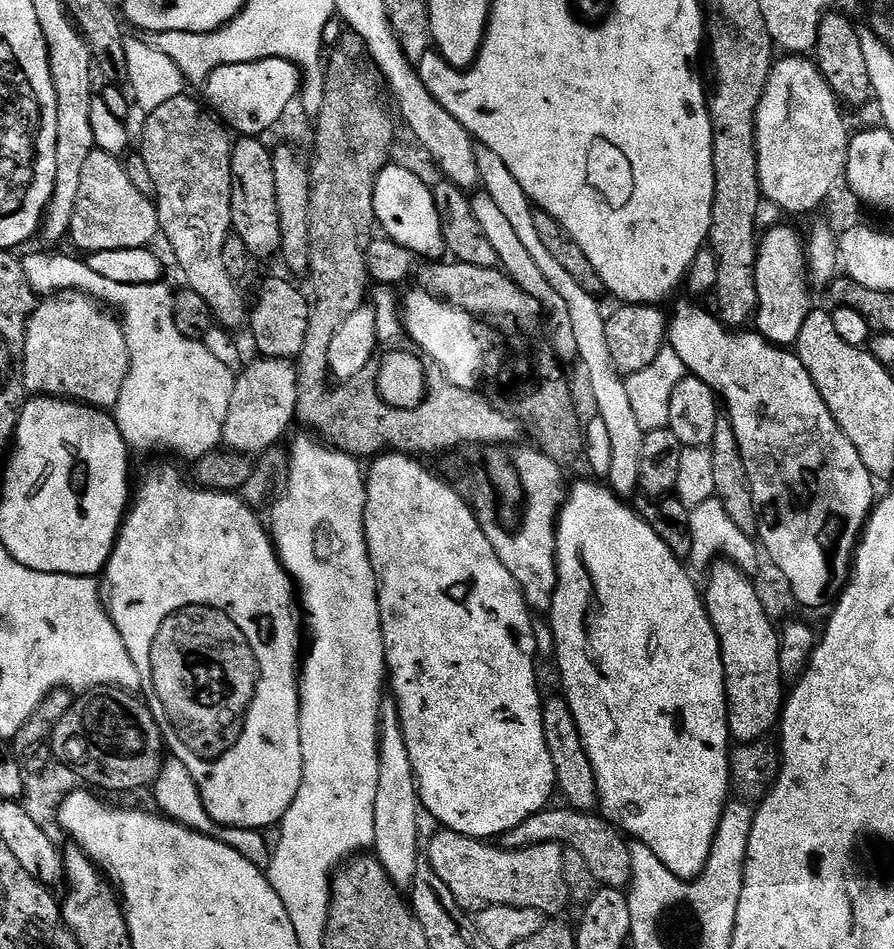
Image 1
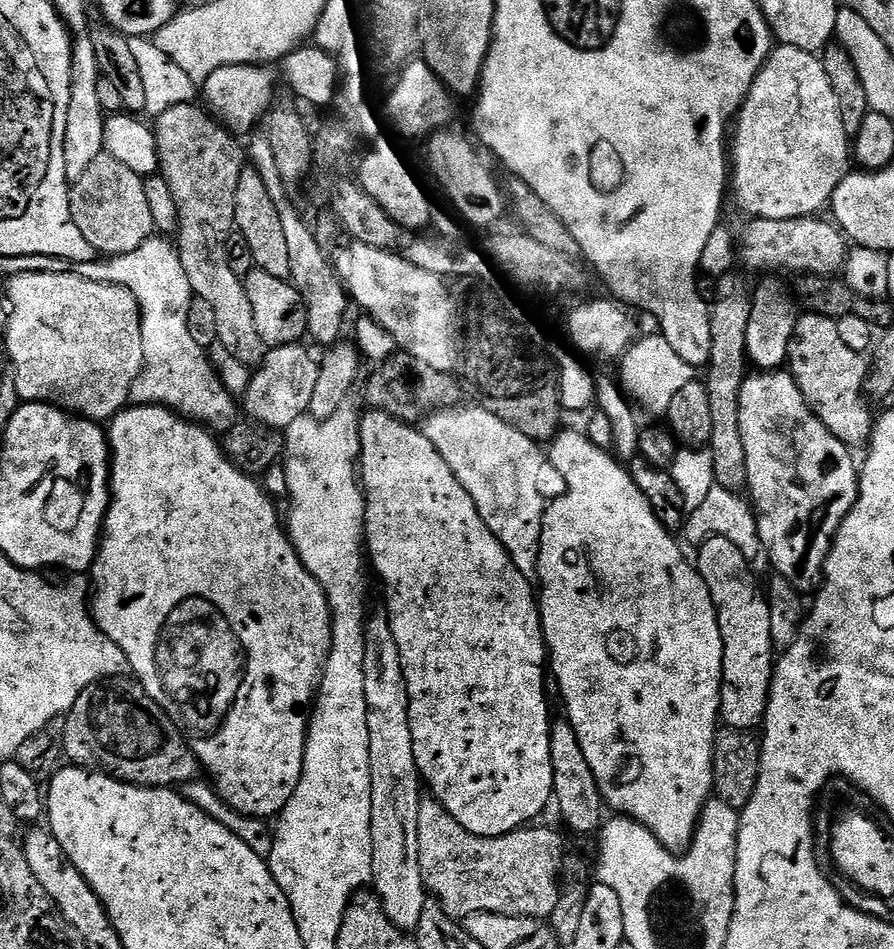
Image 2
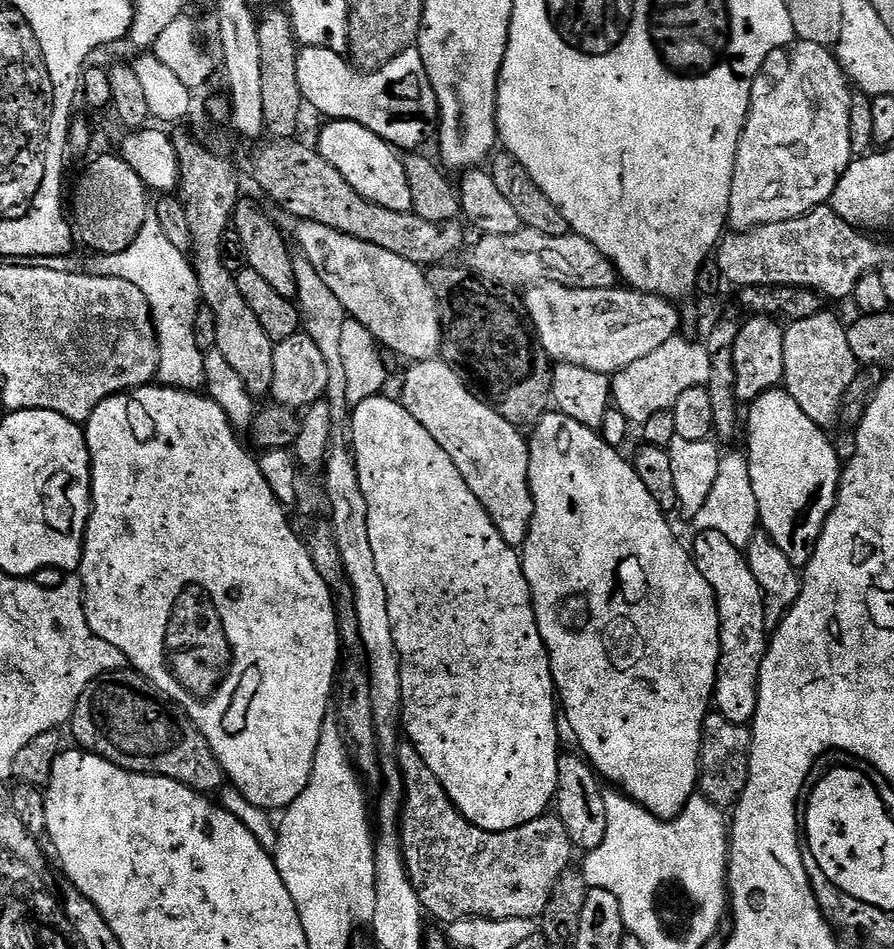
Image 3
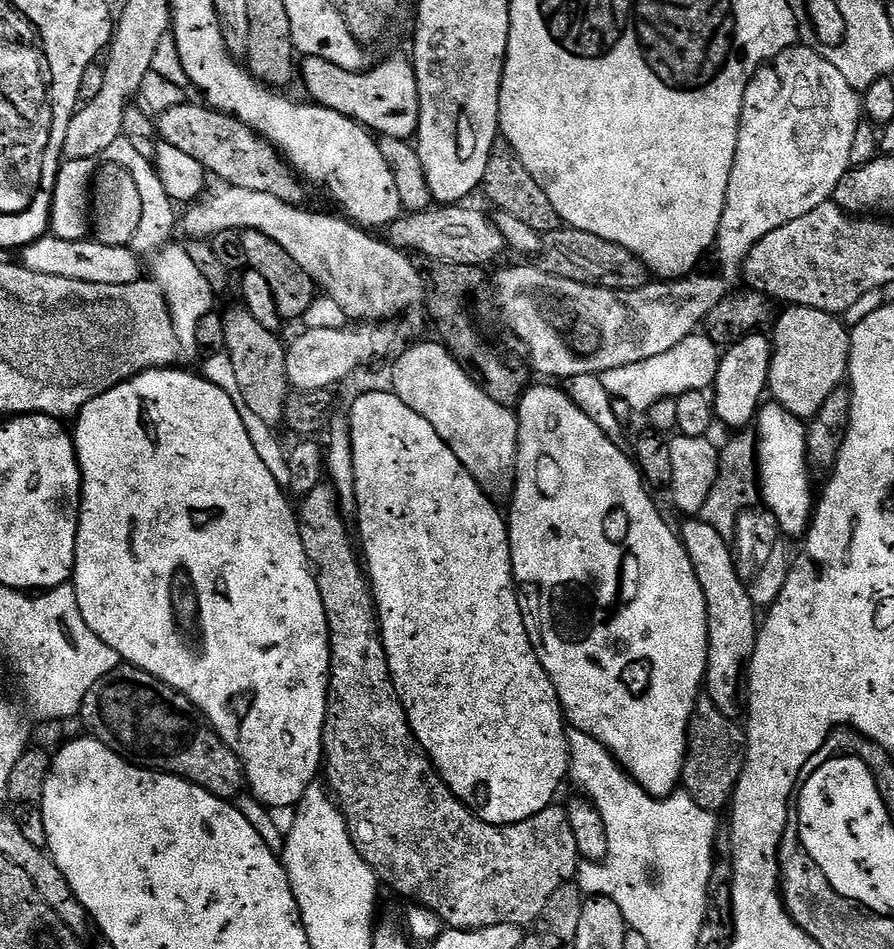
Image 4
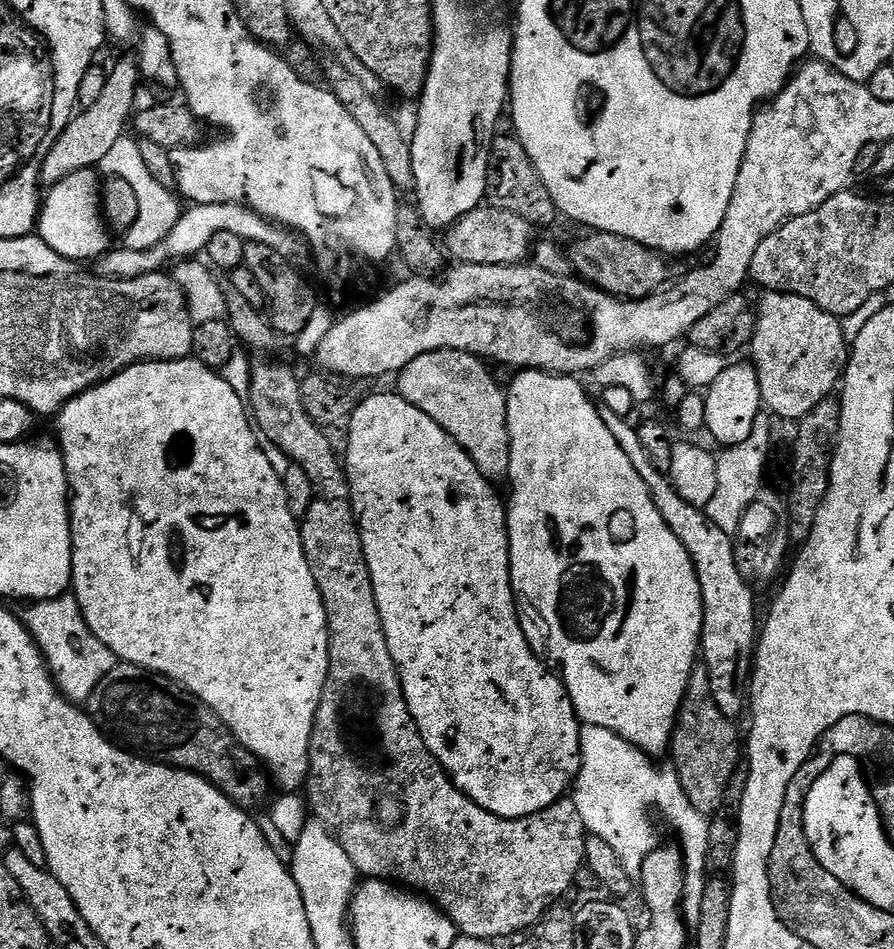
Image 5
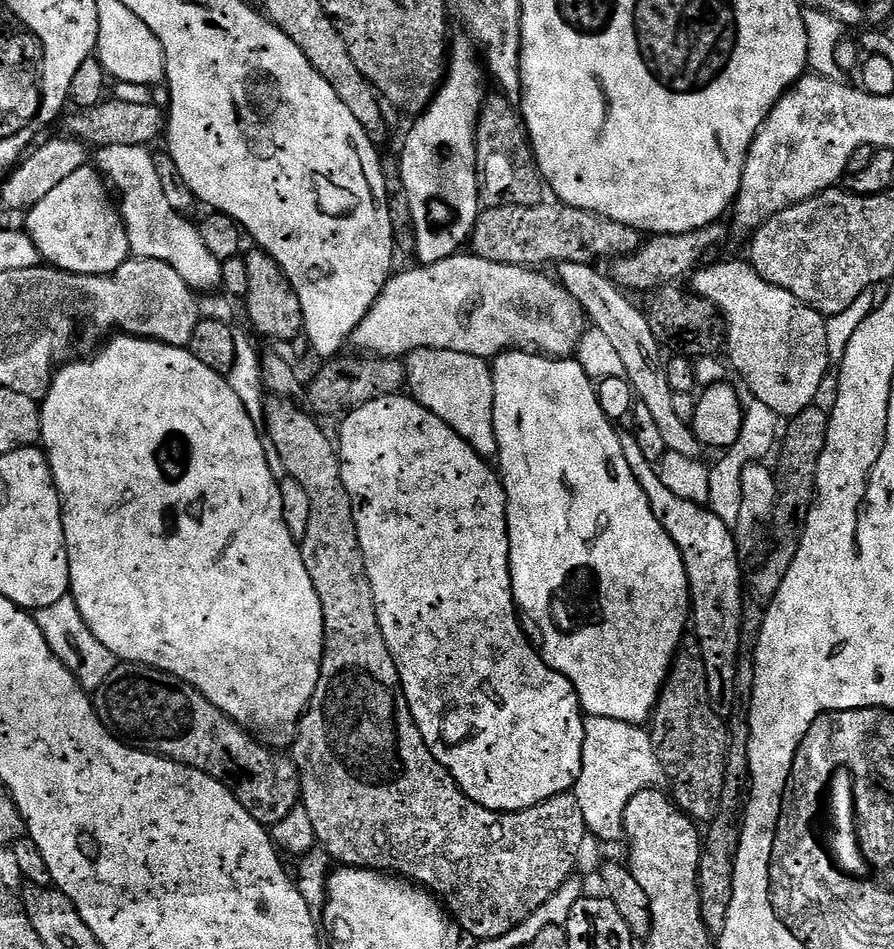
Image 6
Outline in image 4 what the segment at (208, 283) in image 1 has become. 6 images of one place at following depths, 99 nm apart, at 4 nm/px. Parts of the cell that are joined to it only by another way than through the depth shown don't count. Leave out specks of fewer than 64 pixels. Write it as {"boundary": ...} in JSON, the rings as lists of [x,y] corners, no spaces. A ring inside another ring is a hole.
{"boundary":[[[237,306],[237,308],[230,309],[229,312],[225,311],[223,318],[226,326],[224,347],[238,373],[238,386],[242,386],[242,402],[250,406],[250,410],[254,410],[254,414],[258,414],[258,418],[262,418],[262,422],[273,426],[283,425],[286,420],[285,408],[290,395],[287,370],[288,349],[285,341],[280,341],[281,337],[277,333],[266,330],[266,326],[262,326],[262,322],[258,322],[258,318],[254,318],[254,314],[250,314],[250,310],[246,307]]]}

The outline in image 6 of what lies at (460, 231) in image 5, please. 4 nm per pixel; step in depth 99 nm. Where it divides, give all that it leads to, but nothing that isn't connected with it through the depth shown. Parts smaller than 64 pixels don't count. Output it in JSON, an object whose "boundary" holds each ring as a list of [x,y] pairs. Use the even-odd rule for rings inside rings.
{"boundary":[[[545,202],[534,206],[498,206],[497,208],[484,208],[472,231],[470,248],[473,253],[490,262],[509,264],[519,268],[535,269],[536,264],[555,266],[562,262],[582,262],[583,264],[596,264],[600,260],[607,261],[617,256],[628,256],[636,252],[642,243],[641,233],[630,226],[622,226],[613,220],[596,216],[593,212],[578,210],[569,204],[559,202]]]}

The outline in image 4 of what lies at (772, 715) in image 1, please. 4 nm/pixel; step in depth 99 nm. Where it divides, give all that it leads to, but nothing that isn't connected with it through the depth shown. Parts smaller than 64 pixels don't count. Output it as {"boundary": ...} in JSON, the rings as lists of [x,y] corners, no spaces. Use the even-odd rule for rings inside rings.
{"boundary":[[[688,518],[685,524],[678,528],[680,541],[684,549],[688,551],[690,562],[696,571],[698,582],[704,591],[704,597],[708,603],[708,675],[706,677],[707,699],[722,710],[730,719],[739,721],[745,715],[750,704],[748,690],[748,666],[752,663],[752,655],[756,649],[756,637],[758,635],[758,609],[756,603],[750,598],[745,577],[740,575],[737,557],[728,549],[729,541],[714,526],[710,526],[705,520]]]}

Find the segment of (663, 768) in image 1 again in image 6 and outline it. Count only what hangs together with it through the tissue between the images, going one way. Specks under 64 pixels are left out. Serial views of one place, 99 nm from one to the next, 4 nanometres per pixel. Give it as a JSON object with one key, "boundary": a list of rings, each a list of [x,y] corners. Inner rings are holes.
{"boundary":[[[509,350],[495,357],[490,367],[494,382],[494,434],[498,442],[498,461],[500,460],[498,472],[503,479],[504,493],[508,499],[512,596],[516,599],[517,609],[540,627],[539,643],[542,645],[545,662],[572,683],[580,699],[581,709],[588,716],[647,725],[656,708],[660,691],[672,671],[672,659],[680,649],[690,624],[688,575],[682,562],[682,554],[678,546],[674,546],[670,534],[666,534],[662,522],[658,522],[642,486],[638,486],[638,478],[634,478],[630,462],[626,462],[626,454],[622,454],[620,432],[612,429],[615,428],[613,421],[602,414],[602,406],[598,406],[596,397],[596,384],[586,374],[586,370],[582,370],[579,360],[553,358],[535,350]]]}

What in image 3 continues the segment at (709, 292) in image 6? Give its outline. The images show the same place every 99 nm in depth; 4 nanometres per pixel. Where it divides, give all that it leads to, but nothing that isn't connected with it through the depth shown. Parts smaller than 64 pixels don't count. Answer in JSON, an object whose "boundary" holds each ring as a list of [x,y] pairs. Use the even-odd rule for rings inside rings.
{"boundary":[[[825,310],[814,314],[814,318],[802,318],[802,322],[794,322],[784,328],[784,379],[782,381],[783,387],[794,398],[794,402],[798,402],[798,406],[802,406],[802,410],[806,413],[806,418],[810,418],[818,427],[828,430],[831,429],[832,423],[837,423],[840,420],[840,408],[844,404],[844,395],[850,386],[850,382],[854,382],[858,371],[858,361],[854,350],[850,350],[850,342],[848,341],[848,328],[836,316],[831,316],[831,311]]]}

